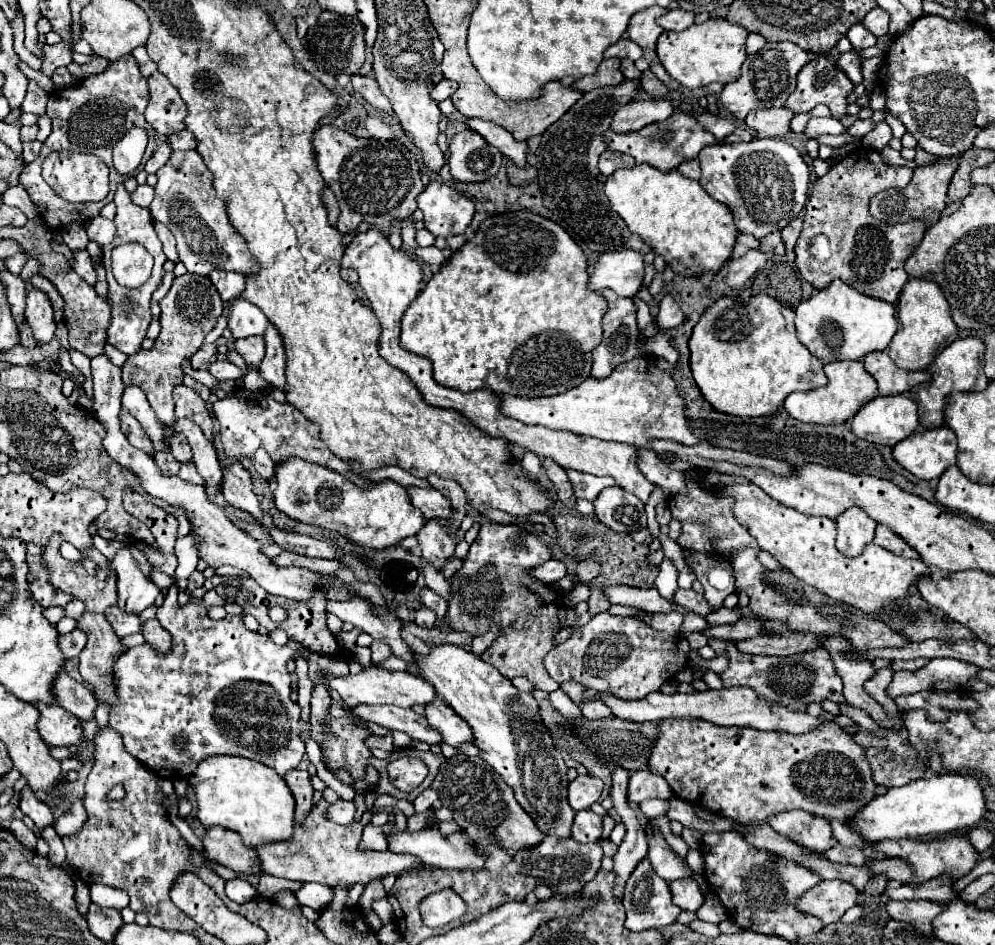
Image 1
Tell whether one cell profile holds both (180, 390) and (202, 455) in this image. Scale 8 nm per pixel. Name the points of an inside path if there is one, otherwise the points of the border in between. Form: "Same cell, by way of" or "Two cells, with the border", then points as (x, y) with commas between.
Two cells, with the border (176, 419), (190, 419), (191, 421), (194, 421), (196, 424), (199, 424), (199, 427), (203, 430), (203, 433), (207, 436), (207, 439), (213, 440)

